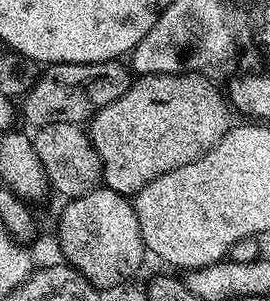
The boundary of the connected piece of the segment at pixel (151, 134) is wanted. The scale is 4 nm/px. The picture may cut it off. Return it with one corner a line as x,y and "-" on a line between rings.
196,72
137,76
123,98
93,115
87,131
101,159
104,187
132,197
155,178
210,152
229,133
230,105
207,77

